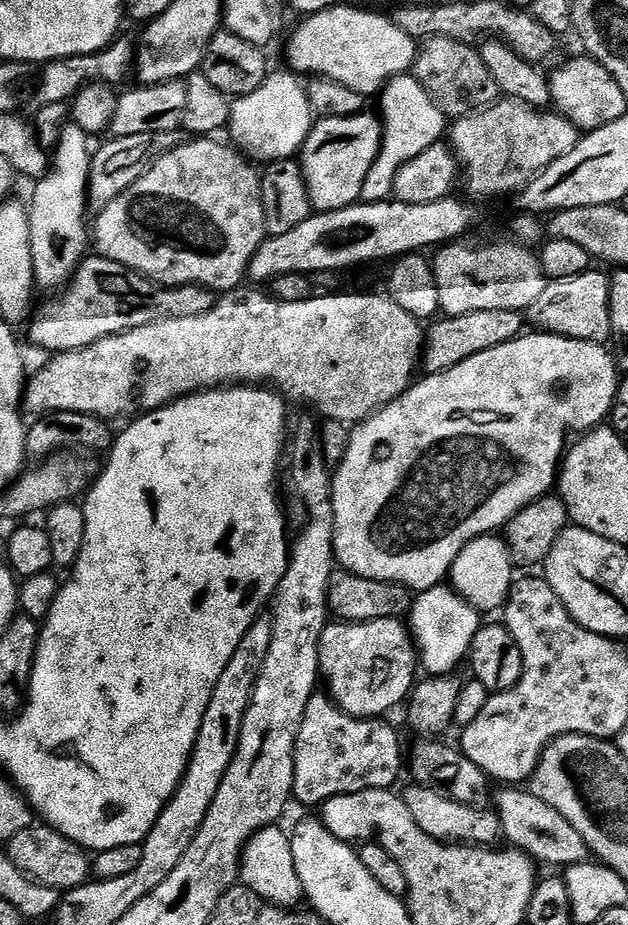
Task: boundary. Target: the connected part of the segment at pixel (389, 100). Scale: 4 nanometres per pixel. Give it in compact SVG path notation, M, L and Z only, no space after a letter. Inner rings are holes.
M405 74L389 80L379 93L379 100L381 108L379 111L382 113L384 126L384 142L380 146L380 157L374 162L362 186L360 200L365 204L389 199L400 168L406 166L406 162L418 158L422 150L430 150L430 146L441 143L446 136L444 111L432 101L432 95L417 82L415 75Z

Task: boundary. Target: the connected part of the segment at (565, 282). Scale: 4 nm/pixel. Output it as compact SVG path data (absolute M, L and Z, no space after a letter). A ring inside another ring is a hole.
M589 270L574 278L562 278L549 282L534 302L526 310L529 325L539 331L550 332L554 336L565 336L571 340L594 342L607 345L612 338L610 330L610 302L608 301L609 277L600 272Z

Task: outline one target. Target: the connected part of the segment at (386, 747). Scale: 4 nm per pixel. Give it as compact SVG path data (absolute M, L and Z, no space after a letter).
M314 694L306 706L306 714L296 739L292 787L295 803L305 804L308 810L312 810L312 807L323 806L330 798L342 794L358 794L362 790L375 788L391 789L392 783L400 776L400 736L388 722L384 718L359 720L357 716L343 712L331 696Z

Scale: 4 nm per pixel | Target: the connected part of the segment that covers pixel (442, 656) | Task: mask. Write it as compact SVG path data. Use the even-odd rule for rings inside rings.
M437 586L419 593L414 600L414 639L418 660L429 677L450 676L460 663L469 659L474 634L482 627L482 614L460 597L451 586Z

